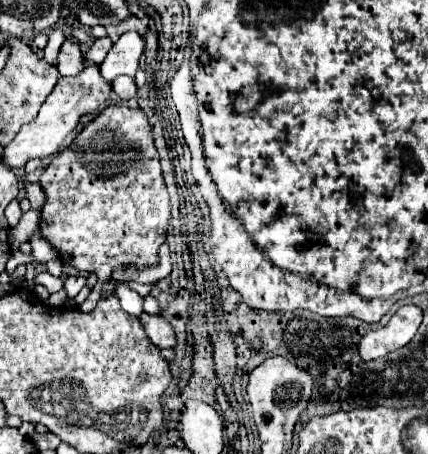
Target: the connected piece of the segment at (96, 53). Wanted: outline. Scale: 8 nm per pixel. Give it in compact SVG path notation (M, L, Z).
M107 36L105 38L97 38L83 56L85 56L85 60L89 60L93 64L101 64L101 60L105 60L109 48L111 48L111 40Z

